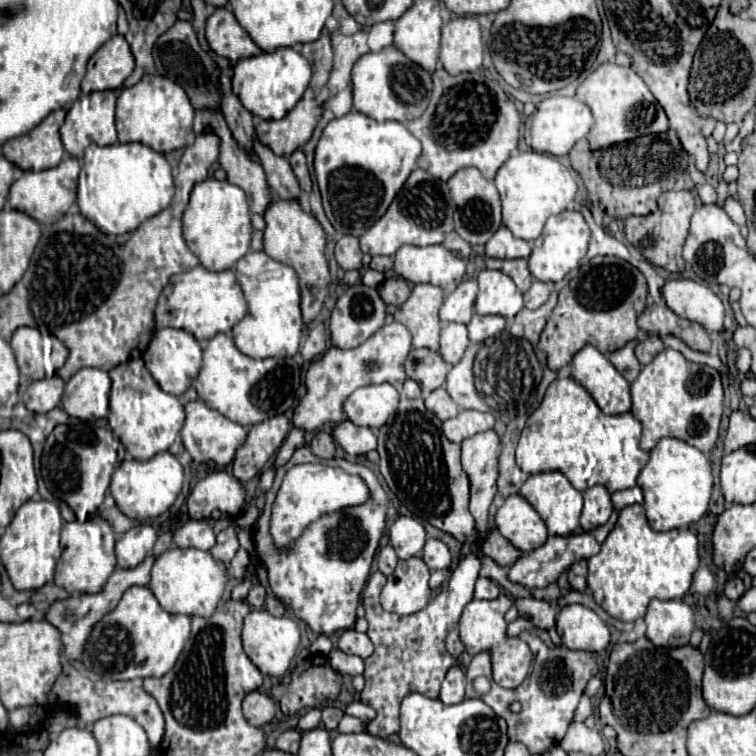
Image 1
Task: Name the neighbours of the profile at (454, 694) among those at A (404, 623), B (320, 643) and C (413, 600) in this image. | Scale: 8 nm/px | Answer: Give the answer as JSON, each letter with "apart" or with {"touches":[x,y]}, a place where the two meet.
{"A":{"touches":[444,678]},"B":"apart","C":"apart"}

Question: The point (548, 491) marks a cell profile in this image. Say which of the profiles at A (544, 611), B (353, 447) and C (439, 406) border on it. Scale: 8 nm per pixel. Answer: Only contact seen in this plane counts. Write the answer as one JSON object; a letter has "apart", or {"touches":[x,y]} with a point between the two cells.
{"A":"apart","B":"apart","C":"apart"}

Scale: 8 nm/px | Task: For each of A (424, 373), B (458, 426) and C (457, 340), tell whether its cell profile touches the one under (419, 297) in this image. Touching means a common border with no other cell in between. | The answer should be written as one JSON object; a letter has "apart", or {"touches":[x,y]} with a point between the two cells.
{"A":{"touches":[425,347]},"B":"apart","C":{"touches":[439,337]}}

